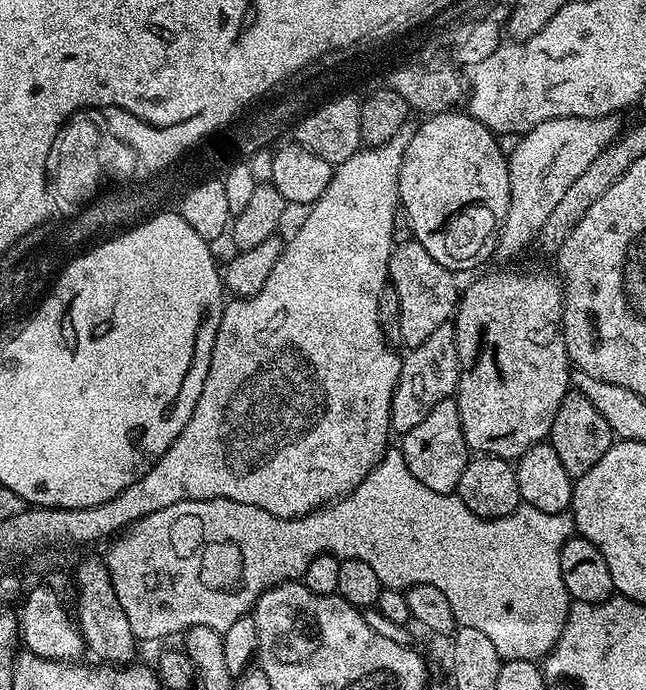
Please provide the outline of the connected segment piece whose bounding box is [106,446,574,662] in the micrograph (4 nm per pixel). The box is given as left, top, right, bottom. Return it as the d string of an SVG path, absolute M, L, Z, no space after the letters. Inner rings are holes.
M392 446L377 462L374 470L370 470L370 474L366 474L364 481L349 496L326 504L322 508L317 508L310 514L298 518L278 518L274 514L266 514L266 510L262 510L258 506L250 506L233 500L183 500L174 506L166 506L166 510L158 510L154 514L134 522L129 528L125 528L111 541L112 549L109 550L108 556L106 555L106 563L114 586L114 594L118 598L118 603L122 605L122 610L126 613L126 618L130 622L130 630L134 630L136 639L140 642L152 640L155 636L162 635L163 632L183 634L194 626L212 627L214 631L222 634L232 623L238 622L238 618L249 615L255 609L256 599L268 588L272 588L275 584L299 581L303 577L306 566L310 566L310 562L314 562L314 558L318 558L324 552L329 552L332 556L338 556L345 560L370 562L374 574L378 574L380 583L385 588L407 590L416 584L438 586L438 590L442 590L442 594L446 594L446 599L450 602L450 610L454 610L457 625L474 626L474 630L482 630L482 634L486 634L486 638L490 638L494 650L498 650L501 661L534 660L540 662L556 645L564 629L564 624L568 620L570 597L566 590L566 582L562 582L560 555L562 546L572 535L574 535L574 525L568 512L546 514L537 508L521 506L510 515L497 520L478 518L473 512L466 510L466 502L462 502L459 496L450 492L435 492L430 490L430 486L422 486L422 482L418 482L418 478L414 478L414 474L410 474L410 470L406 466L406 458L400 452L399 447Z

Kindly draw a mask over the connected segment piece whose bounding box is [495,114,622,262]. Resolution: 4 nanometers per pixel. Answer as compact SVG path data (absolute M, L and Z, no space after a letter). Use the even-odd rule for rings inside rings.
M619 115L598 118L554 118L523 133L514 154L507 156L510 174L510 206L496 243L495 259L512 262L516 255L540 235L566 189L585 172L586 166L621 135Z

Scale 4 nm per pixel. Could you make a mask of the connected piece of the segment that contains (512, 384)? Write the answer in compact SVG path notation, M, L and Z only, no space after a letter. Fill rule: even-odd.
M508 266L505 272L488 272L485 276L480 276L468 289L463 289L462 295L458 300L458 307L454 313L454 327L456 330L456 349L458 350L458 362L460 363L460 377L458 378L458 386L456 387L456 395L454 397L456 405L458 406L458 418L462 422L462 434L466 438L469 449L473 453L483 454L486 456L497 456L509 462L515 462L528 453L536 444L545 443L549 439L552 423L554 422L554 414L558 414L558 406L562 406L562 398L570 390L570 361L568 358L568 351L566 350L566 342L564 341L564 290L562 281L555 271L552 272L519 272L518 269L512 268L516 266Z

